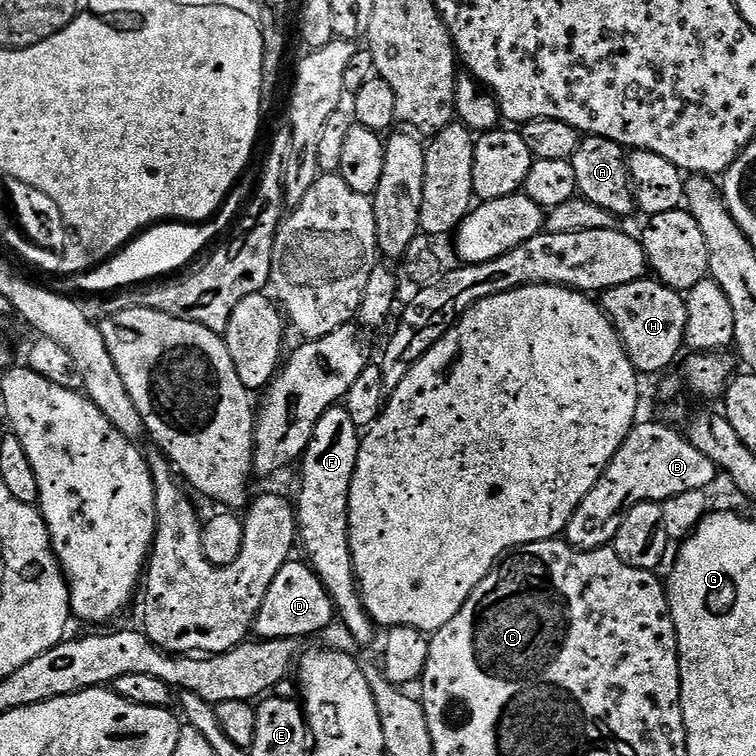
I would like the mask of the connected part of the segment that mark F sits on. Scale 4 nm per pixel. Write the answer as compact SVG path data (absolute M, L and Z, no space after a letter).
M347 407L331 408L316 423L312 440L302 457L304 481L300 484L300 504L298 500L298 536L302 548L304 544L305 550L312 555L311 566L330 594L339 623L344 623L345 630L358 643L368 644L375 638L378 628L360 595L348 533L348 507L361 439L361 429L357 428Z

